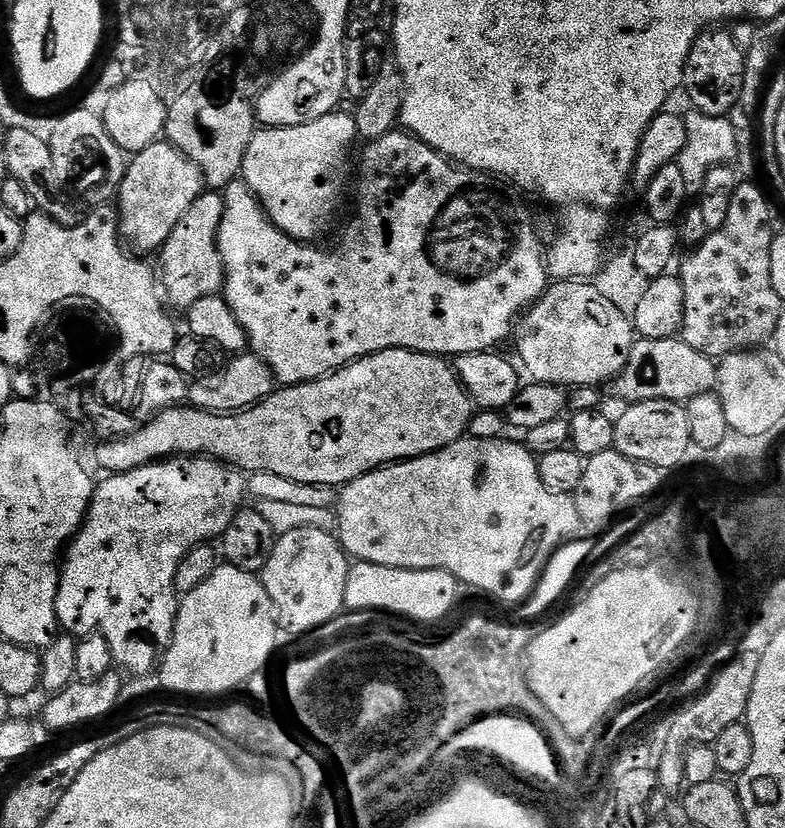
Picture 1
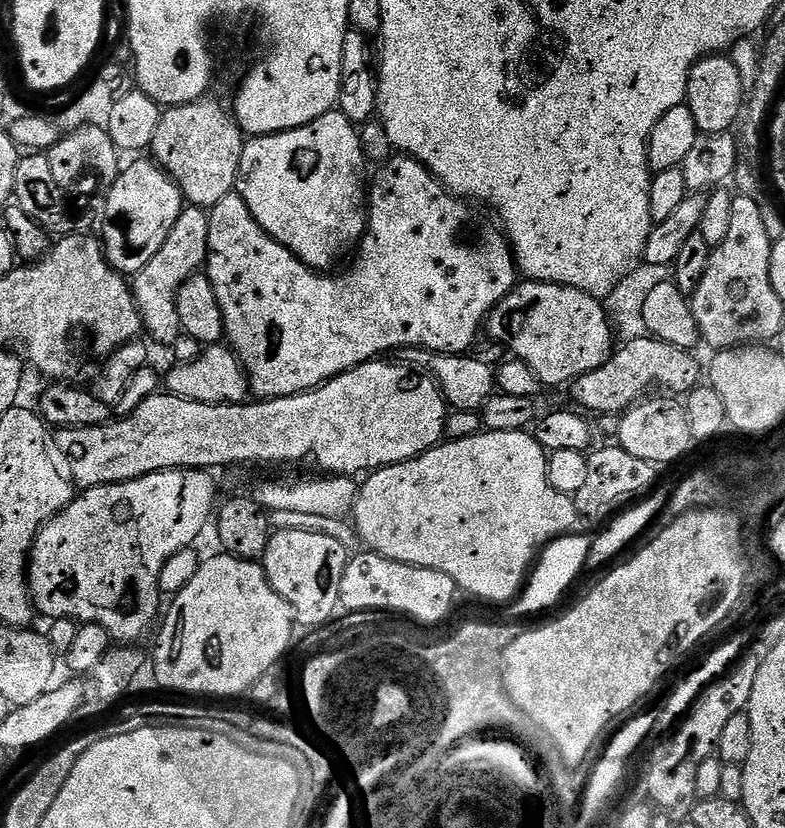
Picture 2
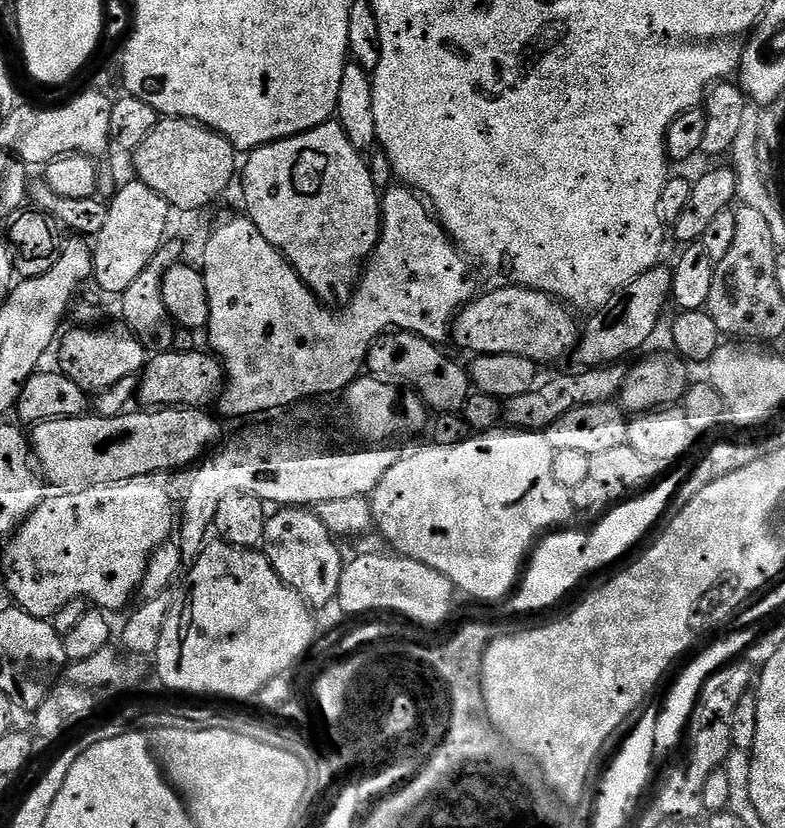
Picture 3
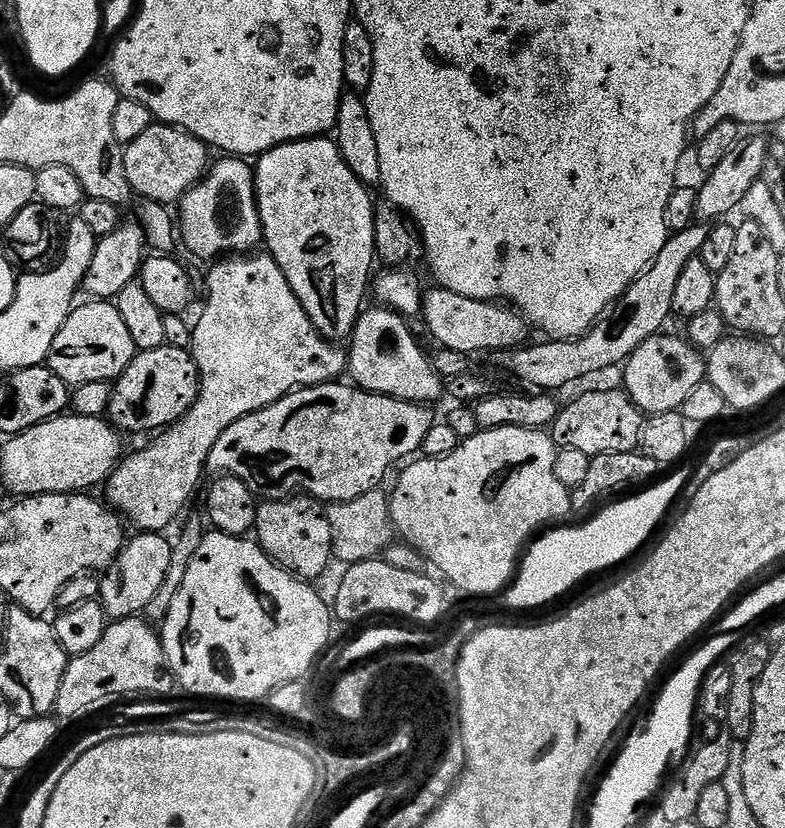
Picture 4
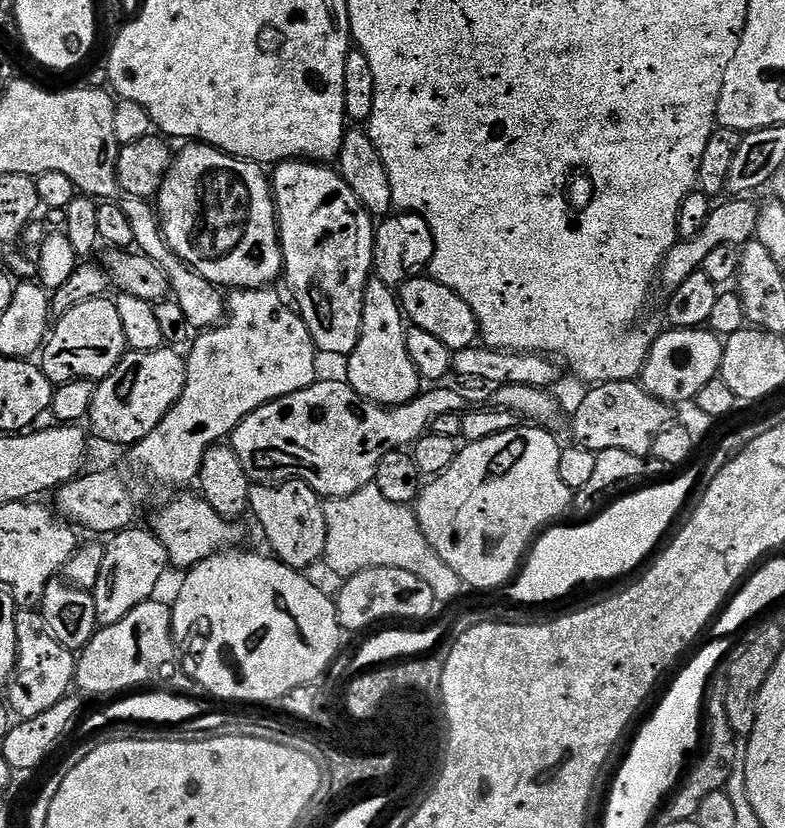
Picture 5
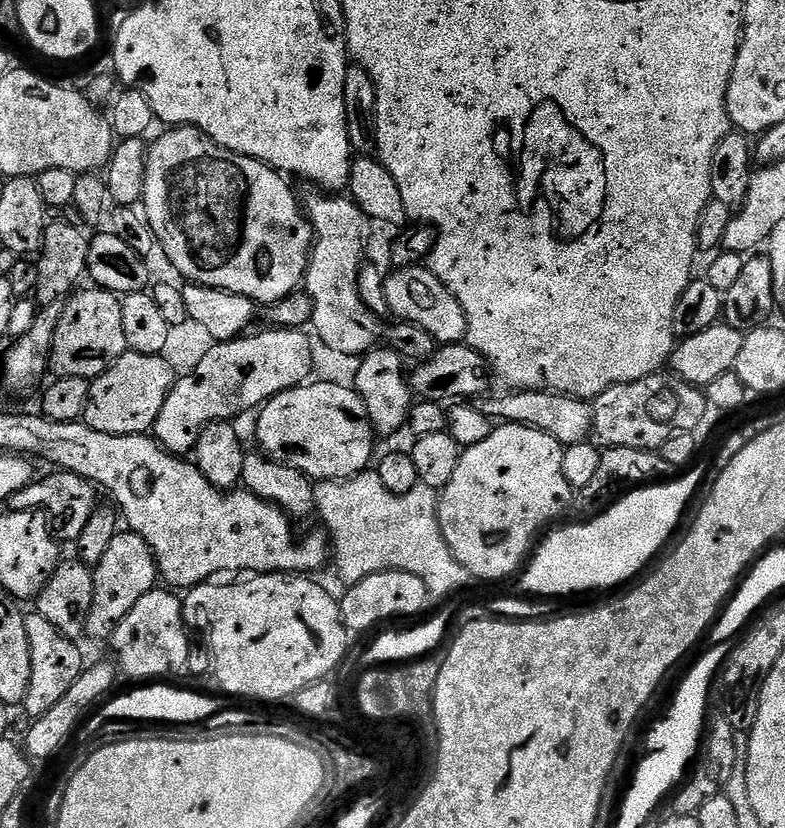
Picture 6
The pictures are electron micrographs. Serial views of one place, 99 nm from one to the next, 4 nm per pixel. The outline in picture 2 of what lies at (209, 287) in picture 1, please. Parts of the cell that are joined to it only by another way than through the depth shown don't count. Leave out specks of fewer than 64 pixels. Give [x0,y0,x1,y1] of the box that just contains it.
[131,207,210,345]

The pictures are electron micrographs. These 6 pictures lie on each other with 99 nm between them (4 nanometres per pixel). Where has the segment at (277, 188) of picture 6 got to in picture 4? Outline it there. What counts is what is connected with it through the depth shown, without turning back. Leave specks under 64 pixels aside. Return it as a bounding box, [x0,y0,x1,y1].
[178,158,264,262]

